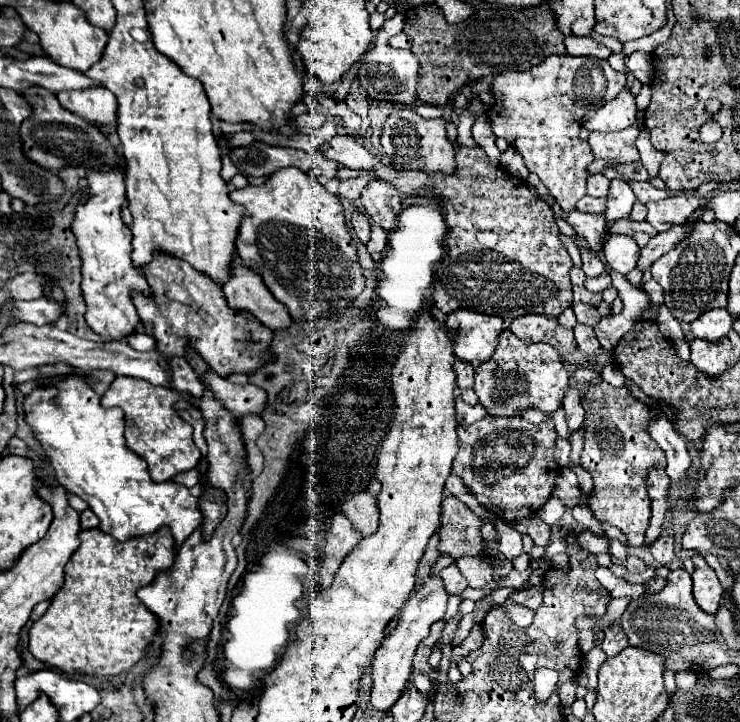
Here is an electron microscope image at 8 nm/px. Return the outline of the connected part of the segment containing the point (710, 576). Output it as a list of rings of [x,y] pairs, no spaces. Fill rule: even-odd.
[[[693,556],[693,566],[695,572],[691,574],[693,578],[693,598],[697,600],[697,604],[709,612],[715,614],[717,608],[721,606],[721,596],[723,596],[723,588],[717,580],[715,570],[705,562],[703,556]]]

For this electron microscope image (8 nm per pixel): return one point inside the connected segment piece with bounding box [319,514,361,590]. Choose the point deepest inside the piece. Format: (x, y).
(340, 539)

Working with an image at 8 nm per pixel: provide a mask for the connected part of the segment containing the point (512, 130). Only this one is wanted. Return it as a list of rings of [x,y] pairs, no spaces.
[[[553,54],[525,72],[505,72],[493,82],[495,104],[489,110],[493,132],[515,148],[529,172],[535,172],[553,194],[563,212],[575,210],[585,192],[587,166],[595,160],[589,144],[579,138],[579,128],[589,108],[599,108],[617,96],[625,76],[615,72],[607,60],[591,56]]]

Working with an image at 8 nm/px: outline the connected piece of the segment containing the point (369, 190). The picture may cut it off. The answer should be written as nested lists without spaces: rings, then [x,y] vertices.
[[[385,180],[369,182],[361,192],[361,208],[369,214],[369,218],[379,224],[383,230],[391,230],[395,226],[397,212],[401,212],[401,194]]]

